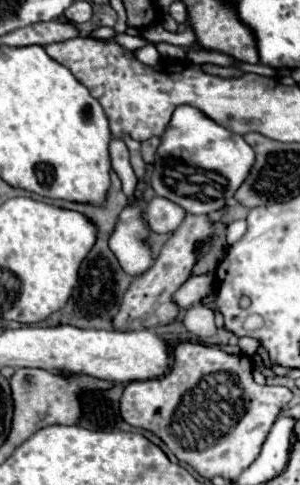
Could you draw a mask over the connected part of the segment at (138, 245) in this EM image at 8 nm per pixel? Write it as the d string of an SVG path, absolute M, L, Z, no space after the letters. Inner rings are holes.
M128 205L120 213L118 225L110 237L110 249L128 275L142 275L152 267L152 253L144 241L146 235L148 227L142 221L142 209L138 205Z

